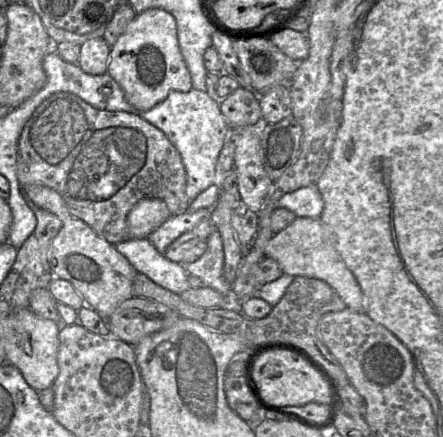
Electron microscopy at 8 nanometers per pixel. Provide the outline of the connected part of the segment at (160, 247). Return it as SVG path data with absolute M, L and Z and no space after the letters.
M188 210L183 214L170 216L148 236L148 239L159 253L164 254L171 242L190 231L203 218L210 218L209 210Z

